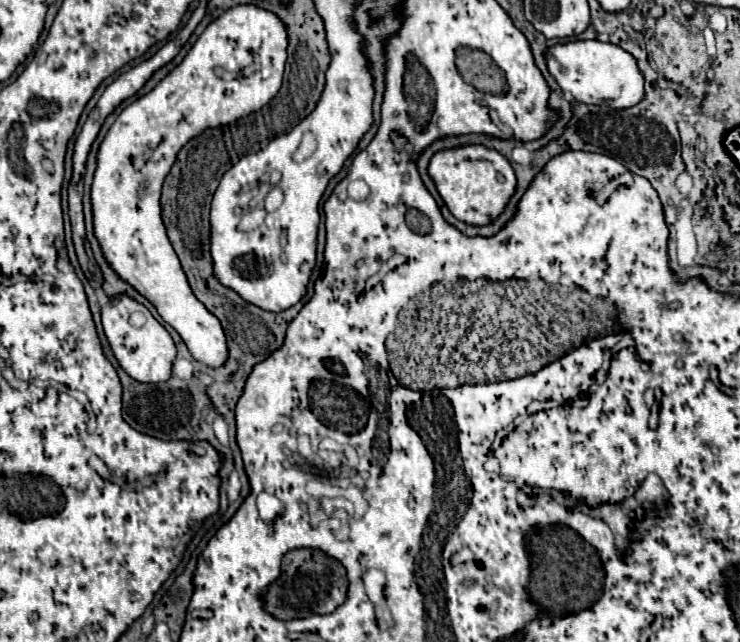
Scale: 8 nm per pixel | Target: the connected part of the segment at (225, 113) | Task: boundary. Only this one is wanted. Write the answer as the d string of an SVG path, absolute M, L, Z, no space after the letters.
M258 6L226 10L208 24L186 58L154 90L120 112L96 156L90 198L94 234L104 258L120 280L156 306L162 320L180 334L190 354L210 368L222 366L228 358L226 334L218 318L190 290L162 224L160 190L178 150L188 140L206 128L228 126L260 110L276 96L282 84L287 45L286 28L278 14Z

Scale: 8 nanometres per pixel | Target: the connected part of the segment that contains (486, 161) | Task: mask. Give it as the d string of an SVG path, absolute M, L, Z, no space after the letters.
M484 146L444 150L432 158L428 174L432 176L448 210L458 220L474 226L486 226L494 218L498 218L504 212L512 194L516 192L516 176L508 158Z

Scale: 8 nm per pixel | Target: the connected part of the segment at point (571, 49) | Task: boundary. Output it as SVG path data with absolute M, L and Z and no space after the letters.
M576 40L552 46L548 52L548 70L566 94L572 94L584 104L604 104L610 100L610 108L626 110L646 98L644 78L636 58L620 46L600 40Z

